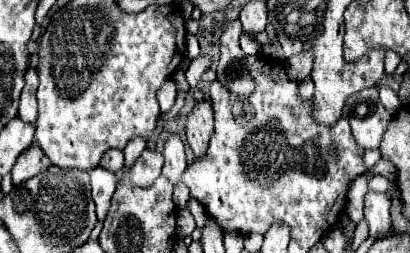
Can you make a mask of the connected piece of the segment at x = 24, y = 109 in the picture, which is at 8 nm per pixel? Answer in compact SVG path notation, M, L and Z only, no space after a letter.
M35 69L27 71L25 83L27 85L25 85L23 93L21 93L21 103L19 103L19 115L17 117L33 125L37 121L37 99L35 99L35 93L37 93L37 85L39 85Z

